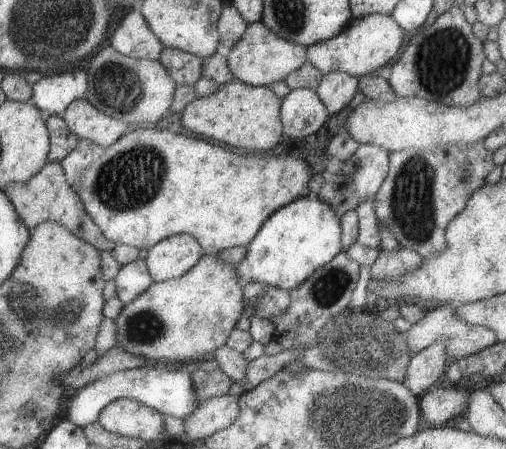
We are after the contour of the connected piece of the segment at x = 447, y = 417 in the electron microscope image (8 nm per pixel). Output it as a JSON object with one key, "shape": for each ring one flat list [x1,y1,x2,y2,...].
{"shape":[[431,386,418,400,424,425,437,427,465,414,469,390]]}

